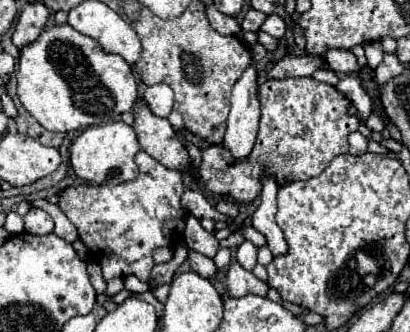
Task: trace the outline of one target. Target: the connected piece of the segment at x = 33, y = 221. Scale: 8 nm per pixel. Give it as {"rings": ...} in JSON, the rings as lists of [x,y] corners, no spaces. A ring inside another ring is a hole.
{"rings":[[[31,209],[23,219],[25,219],[25,231],[33,235],[53,233],[53,219],[43,209]]]}

